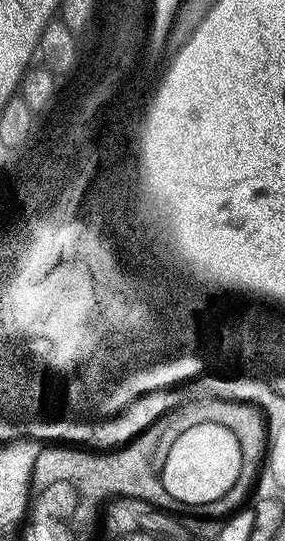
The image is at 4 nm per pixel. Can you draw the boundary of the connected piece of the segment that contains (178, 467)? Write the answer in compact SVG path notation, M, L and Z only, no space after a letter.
M201 423L192 425L192 429L188 429L186 433L180 434L180 437L176 438L176 443L172 445L172 449L168 450L168 459L160 470L160 476L164 489L168 489L168 493L176 502L180 505L191 503L194 509L201 509L206 503L229 496L236 485L236 477L240 477L242 467L240 445L234 434L228 429L224 429L224 425Z

